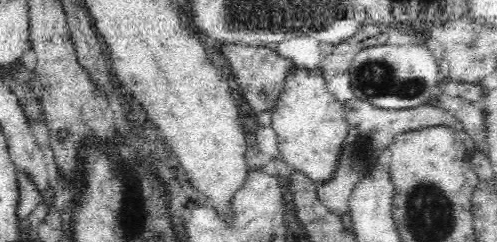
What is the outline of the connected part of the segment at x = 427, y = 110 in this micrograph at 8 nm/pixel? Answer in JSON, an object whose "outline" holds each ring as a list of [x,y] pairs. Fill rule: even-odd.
{"outline":[[[357,98],[347,101],[342,106],[344,118],[348,125],[348,133],[343,144],[339,166],[337,166],[337,171],[335,171],[330,183],[323,184],[318,188],[319,199],[339,216],[347,215],[349,211],[348,197],[351,195],[355,184],[372,165],[377,163],[383,151],[390,147],[398,133],[442,125],[463,139],[467,136],[461,121],[458,121],[455,116],[439,106],[421,104],[419,107],[409,109],[388,110],[375,107],[372,103]]]}

